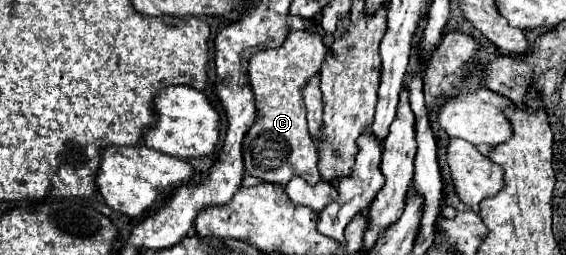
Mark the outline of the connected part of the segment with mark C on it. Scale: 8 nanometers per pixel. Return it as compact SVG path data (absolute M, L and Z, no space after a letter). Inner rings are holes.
M293 31L289 33L289 37L285 39L281 47L265 49L251 57L247 73L249 73L249 83L257 101L257 119L243 141L243 161L249 175L265 179L269 183L281 183L281 185L287 185L295 175L303 177L309 185L317 185L321 181L319 169L317 169L317 147L307 129L305 103L301 97L301 89L305 87L305 81L309 81L309 77L319 75L321 65L325 57L329 55L331 55L331 49L323 43L321 35L311 31Z

